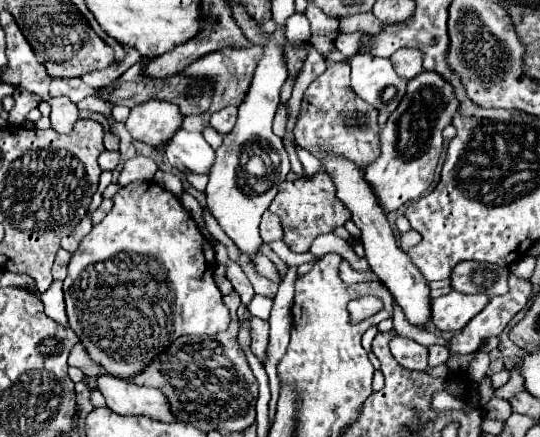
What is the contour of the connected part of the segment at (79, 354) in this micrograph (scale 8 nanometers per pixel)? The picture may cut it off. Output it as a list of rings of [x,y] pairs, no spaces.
[[[81,343],[73,345],[73,349],[71,349],[71,353],[69,353],[69,365],[79,367],[79,369],[87,375],[87,379],[89,379],[89,387],[95,387],[95,377],[97,377],[97,375],[107,373],[105,369],[101,369],[99,365],[95,365],[95,363],[89,359],[89,355],[87,355],[87,351],[83,349]]]

